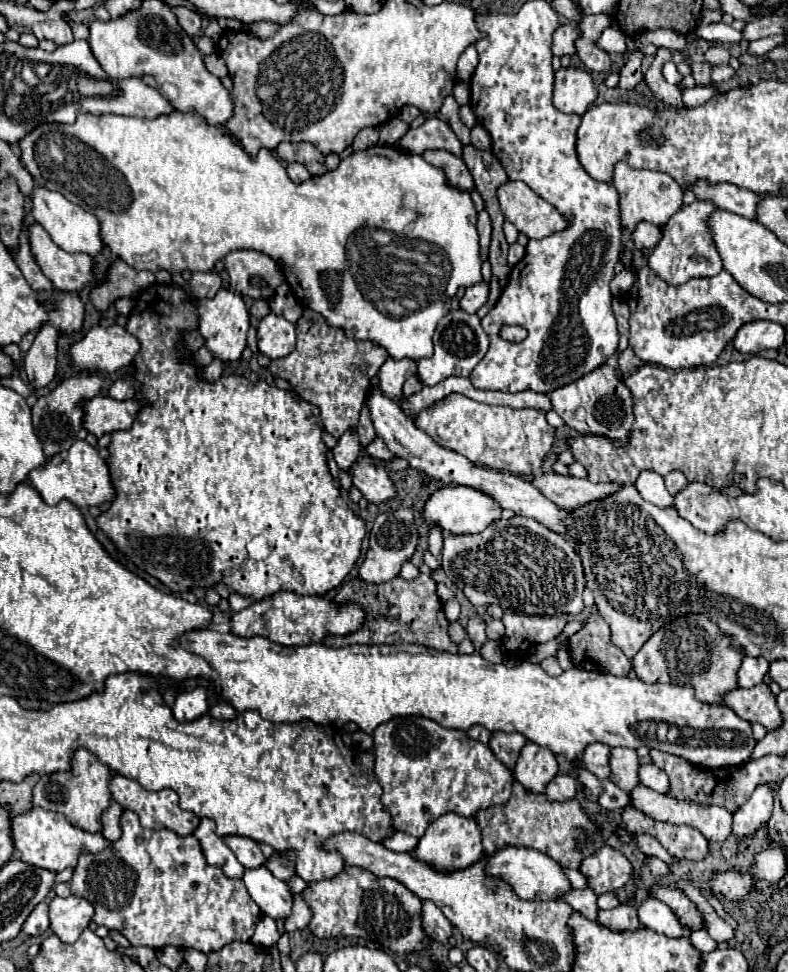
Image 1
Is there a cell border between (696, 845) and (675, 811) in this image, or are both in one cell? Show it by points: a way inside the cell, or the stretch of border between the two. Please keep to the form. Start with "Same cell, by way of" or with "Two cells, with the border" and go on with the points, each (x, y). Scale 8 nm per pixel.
Two cells, with the border (654, 820), (657, 820), (658, 822), (669, 822), (670, 824), (675, 825), (691, 826), (692, 828), (699, 830), (709, 841)

